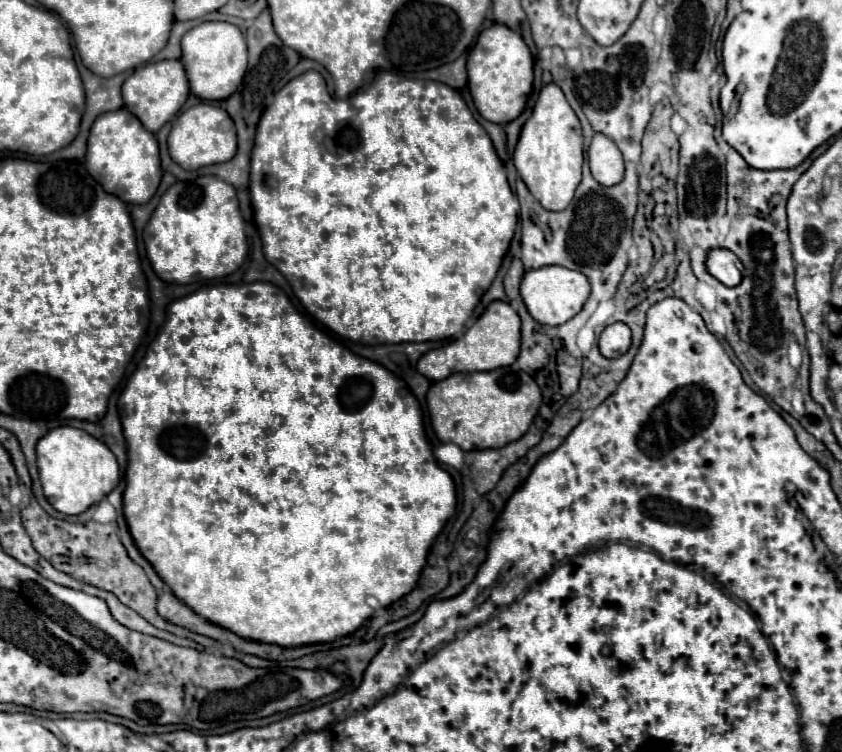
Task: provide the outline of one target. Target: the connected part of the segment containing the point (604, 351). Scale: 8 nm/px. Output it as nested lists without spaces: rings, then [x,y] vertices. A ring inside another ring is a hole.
[[[625,323],[607,325],[599,337],[599,351],[603,357],[617,359],[621,357],[631,345],[631,331]]]

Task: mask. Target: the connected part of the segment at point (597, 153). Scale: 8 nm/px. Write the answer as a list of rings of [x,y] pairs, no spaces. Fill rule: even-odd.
[[[595,133],[587,153],[589,153],[591,173],[601,185],[611,187],[623,179],[623,171],[625,171],[623,155],[607,135]]]

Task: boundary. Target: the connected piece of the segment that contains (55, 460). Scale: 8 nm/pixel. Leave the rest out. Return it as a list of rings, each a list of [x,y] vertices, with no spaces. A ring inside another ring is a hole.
[[[57,427],[39,439],[37,467],[47,501],[55,511],[65,515],[87,511],[119,483],[119,465],[109,447],[87,431],[75,427]]]

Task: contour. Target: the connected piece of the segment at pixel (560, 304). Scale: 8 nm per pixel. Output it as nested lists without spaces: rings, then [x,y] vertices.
[[[541,267],[525,271],[519,287],[521,299],[527,305],[529,315],[541,325],[561,325],[573,319],[585,305],[589,297],[589,281],[583,273],[565,267]]]

